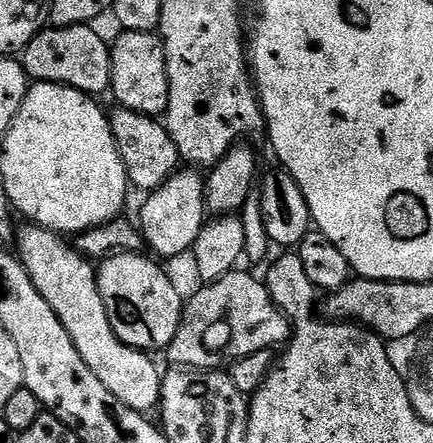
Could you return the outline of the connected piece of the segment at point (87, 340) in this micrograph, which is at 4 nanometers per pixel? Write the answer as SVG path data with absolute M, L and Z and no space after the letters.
M19 225L16 230L17 242L16 257L18 261L28 272L32 284L36 284L36 292L40 292L40 296L44 296L44 300L48 300L48 305L52 307L52 312L56 312L60 324L64 324L64 332L68 332L68 336L72 336L72 344L76 348L76 352L80 352L80 360L84 360L84 364L88 364L88 368L95 374L96 380L100 380L100 384L104 384L104 388L108 388L108 392L112 392L112 396L116 396L116 400L120 400L120 404L132 408L136 413L146 416L150 414L149 410L157 411L162 400L163 371L158 371L158 366L150 359L153 357L149 353L124 344L112 332L112 324L108 320L108 312L104 308L104 300L100 296L95 263L84 257L71 243L69 246L66 243L69 241L63 235L55 234L52 230L45 230L43 226Z

